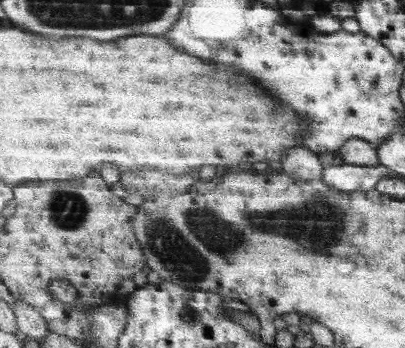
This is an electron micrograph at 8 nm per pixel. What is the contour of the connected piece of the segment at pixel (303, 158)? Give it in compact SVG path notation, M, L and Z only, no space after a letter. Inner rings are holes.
M297 146L289 150L288 158L284 160L284 170L296 180L316 181L321 180L325 173L319 153L310 150L306 146Z

